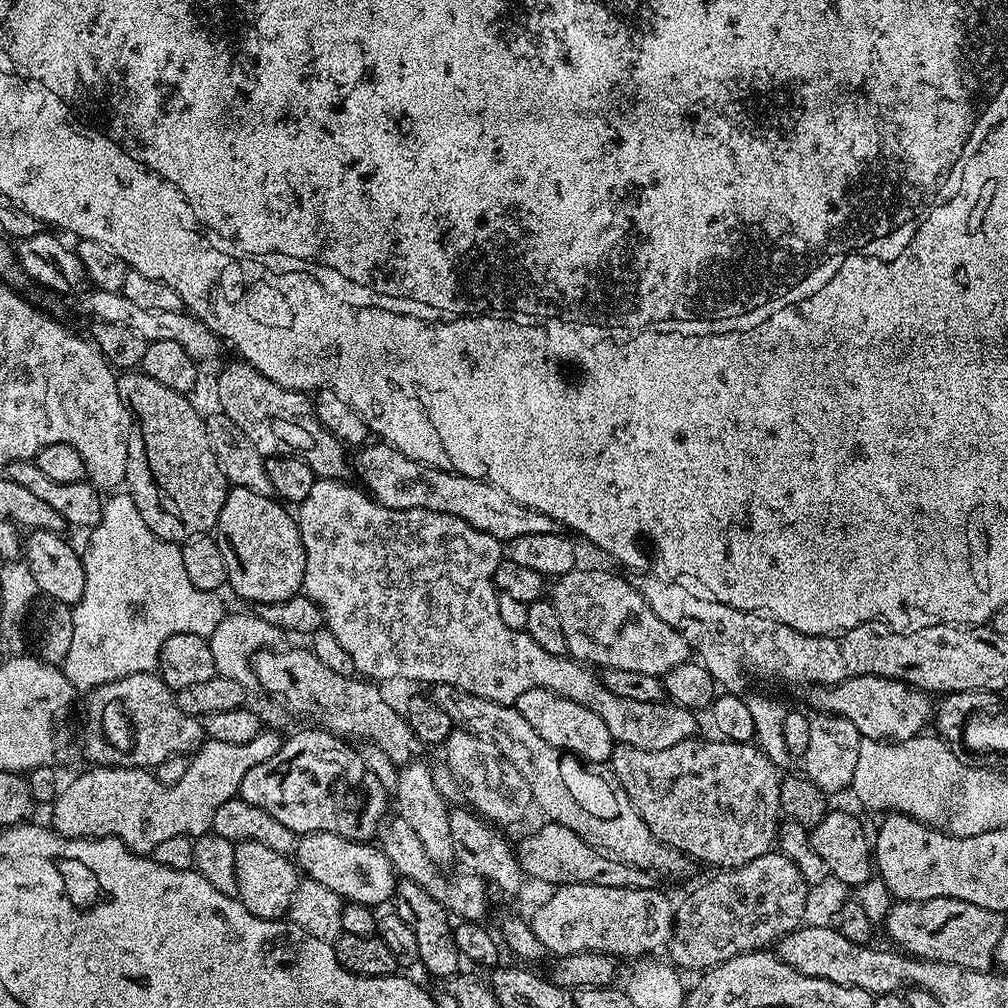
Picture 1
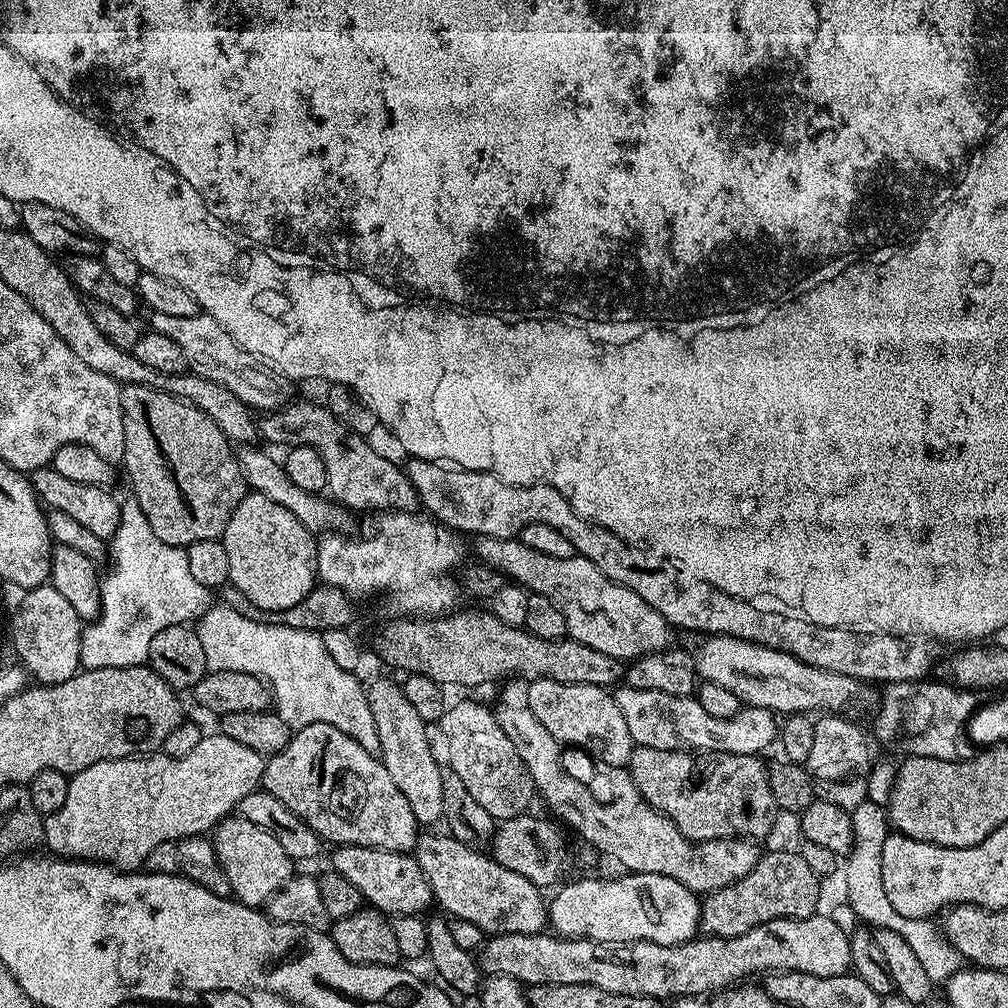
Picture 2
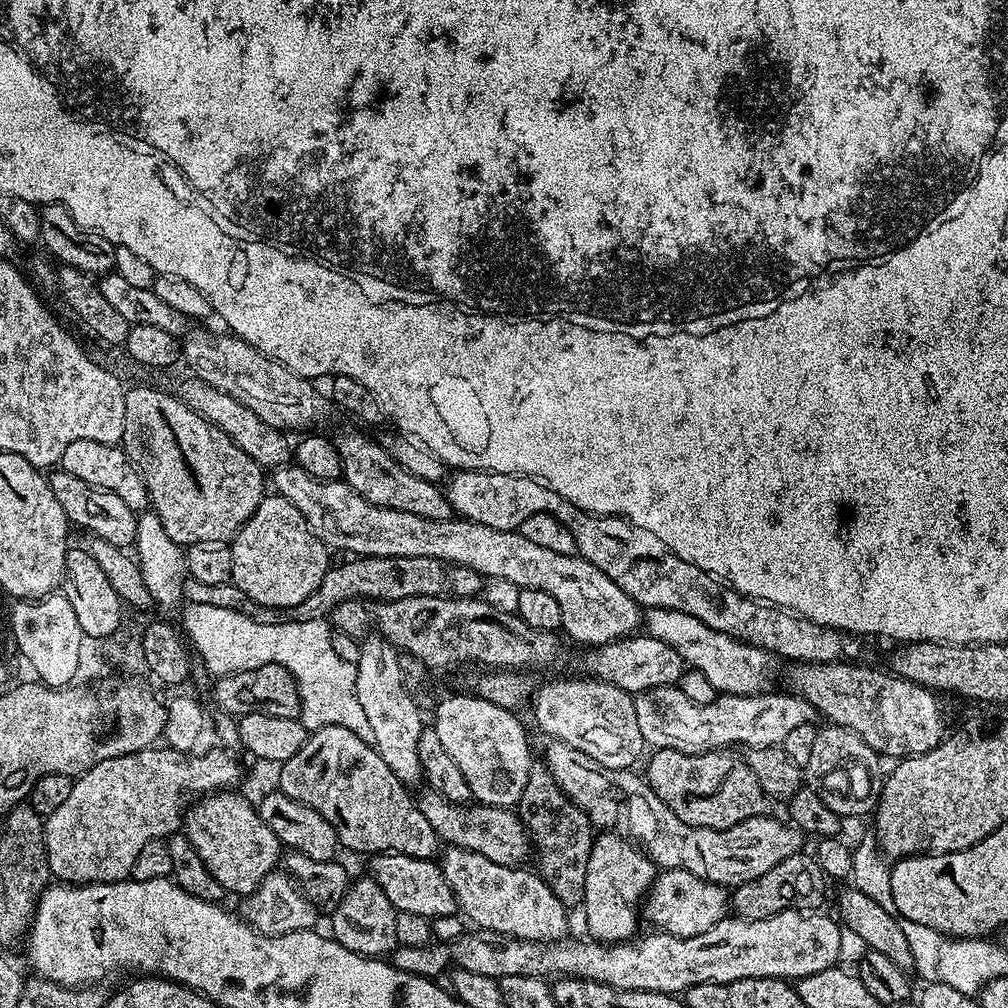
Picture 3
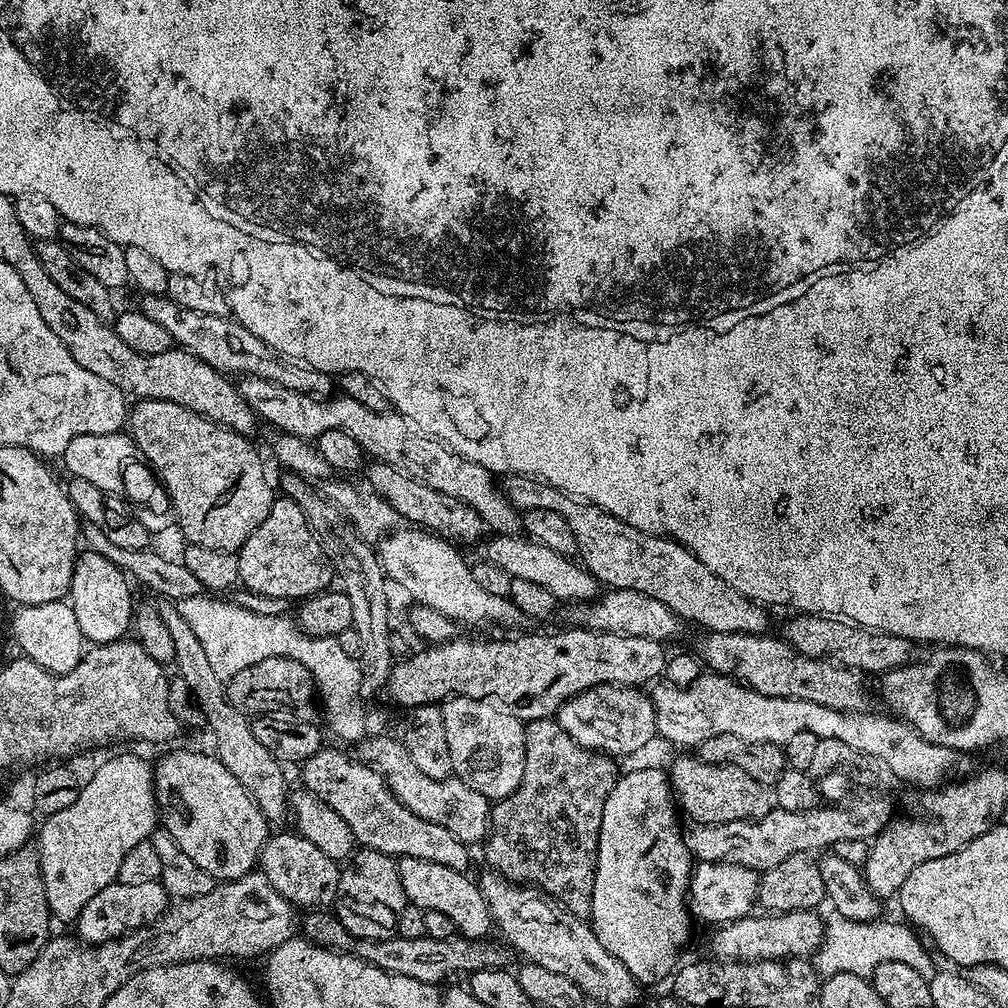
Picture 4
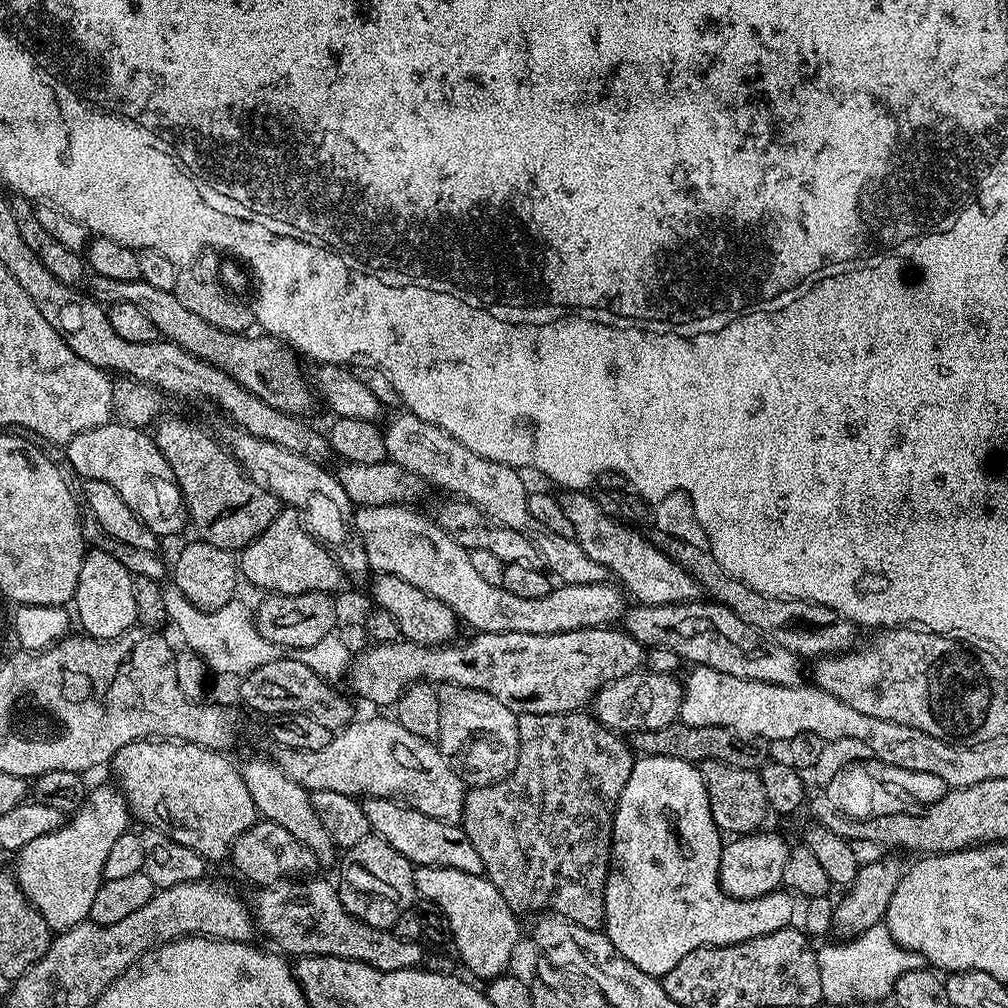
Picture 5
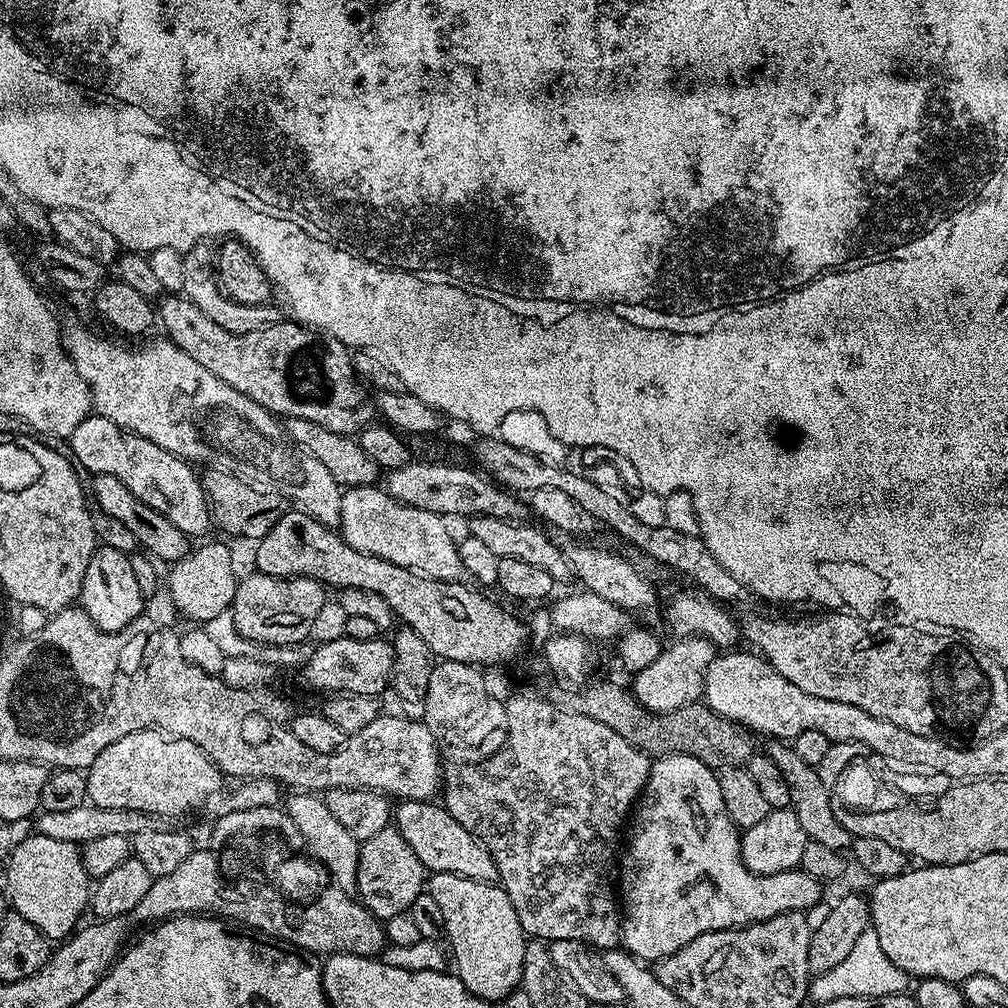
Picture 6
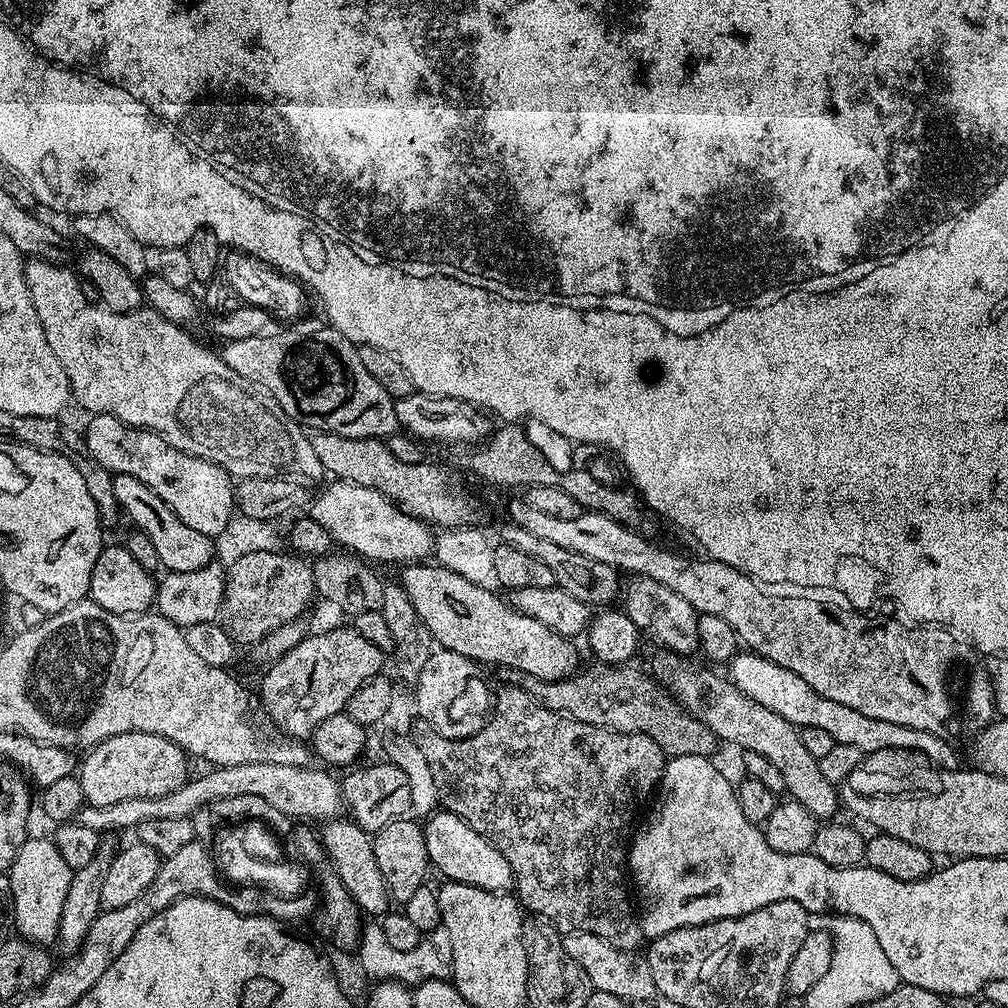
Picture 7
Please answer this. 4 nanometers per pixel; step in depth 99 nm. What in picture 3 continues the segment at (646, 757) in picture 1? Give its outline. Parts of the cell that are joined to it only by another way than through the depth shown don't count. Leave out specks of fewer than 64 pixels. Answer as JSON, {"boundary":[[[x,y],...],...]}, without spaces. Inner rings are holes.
{"boundary":[[[657,748],[652,757],[647,757],[646,783],[679,820],[695,828],[729,828],[746,822],[746,818],[765,815],[769,811],[769,797],[758,786],[754,770],[739,755],[732,754],[728,750],[682,754],[678,750]]]}

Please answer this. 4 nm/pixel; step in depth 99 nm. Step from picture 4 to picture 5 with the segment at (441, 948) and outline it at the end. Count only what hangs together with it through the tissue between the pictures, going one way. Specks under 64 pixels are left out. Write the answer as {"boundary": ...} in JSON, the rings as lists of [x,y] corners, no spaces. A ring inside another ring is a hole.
{"boundary":[[[316,880],[313,884],[304,883],[308,882],[281,882],[264,886],[250,900],[259,931],[261,928],[274,943],[280,944],[281,953],[292,958],[333,956],[362,962],[383,972],[419,968],[425,963],[426,951],[424,952],[423,943],[403,940],[396,936],[395,931],[375,928],[351,916],[346,906],[342,906],[335,883],[327,884],[324,880]]]}

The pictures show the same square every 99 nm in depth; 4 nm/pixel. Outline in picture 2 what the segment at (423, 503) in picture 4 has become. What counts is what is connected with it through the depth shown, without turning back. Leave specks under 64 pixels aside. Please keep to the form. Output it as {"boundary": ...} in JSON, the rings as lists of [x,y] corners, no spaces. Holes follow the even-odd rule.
{"boundary":[[[297,399],[287,406],[277,408],[276,411],[267,413],[264,421],[259,421],[258,432],[272,444],[284,444],[283,446],[295,446],[297,444],[309,444],[318,454],[322,454],[322,462],[326,466],[326,478],[328,479],[327,491],[333,501],[345,504],[348,508],[380,508],[376,510],[395,510],[398,512],[416,512],[418,501],[416,491],[408,481],[405,471],[392,460],[387,460],[380,452],[375,452],[367,443],[365,437],[351,432],[323,403],[311,404],[308,400]]]}

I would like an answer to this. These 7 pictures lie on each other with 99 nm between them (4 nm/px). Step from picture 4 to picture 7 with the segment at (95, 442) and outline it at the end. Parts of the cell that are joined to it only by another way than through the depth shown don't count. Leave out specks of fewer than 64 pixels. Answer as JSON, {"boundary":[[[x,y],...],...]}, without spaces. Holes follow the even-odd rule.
{"boundary":[[[99,414],[89,420],[92,421],[88,428],[83,429],[84,441],[90,454],[94,454],[108,472],[130,474],[138,478],[138,482],[150,486],[150,490],[154,490],[186,526],[198,530],[198,534],[220,538],[227,533],[224,531],[236,508],[236,489],[233,477],[225,468],[170,446],[168,440],[149,428],[130,428],[118,418]]]}

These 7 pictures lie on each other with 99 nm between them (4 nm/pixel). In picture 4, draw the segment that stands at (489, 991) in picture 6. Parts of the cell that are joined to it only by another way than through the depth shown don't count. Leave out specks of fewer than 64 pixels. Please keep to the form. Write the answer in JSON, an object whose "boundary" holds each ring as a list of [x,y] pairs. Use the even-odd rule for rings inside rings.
{"boundary":[[[409,856],[399,857],[396,869],[402,878],[402,890],[409,904],[417,904],[420,908],[442,910],[454,922],[457,933],[468,936],[471,940],[483,940],[493,931],[492,915],[486,906],[486,898],[482,898],[480,885],[468,874],[454,870],[450,866],[442,866],[438,862],[426,862]]]}

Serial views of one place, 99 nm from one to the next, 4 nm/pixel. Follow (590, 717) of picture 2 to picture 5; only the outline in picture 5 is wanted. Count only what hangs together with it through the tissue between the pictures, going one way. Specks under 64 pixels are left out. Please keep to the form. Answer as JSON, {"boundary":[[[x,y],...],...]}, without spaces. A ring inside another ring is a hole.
{"boundary":[[[641,670],[632,672],[626,678],[611,680],[606,687],[596,693],[590,708],[595,719],[605,728],[611,728],[617,734],[649,732],[677,723],[680,703],[684,697],[683,683],[671,672],[658,674]]]}

